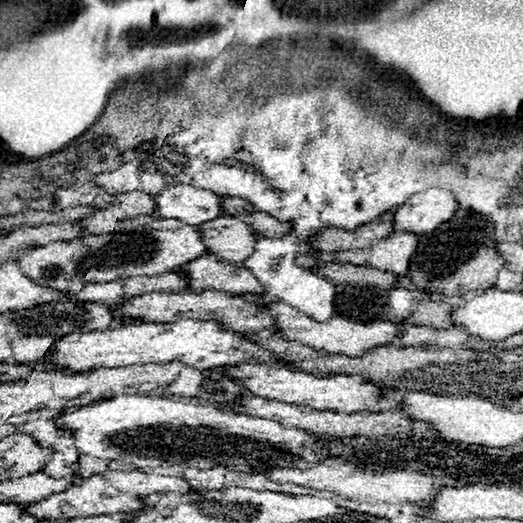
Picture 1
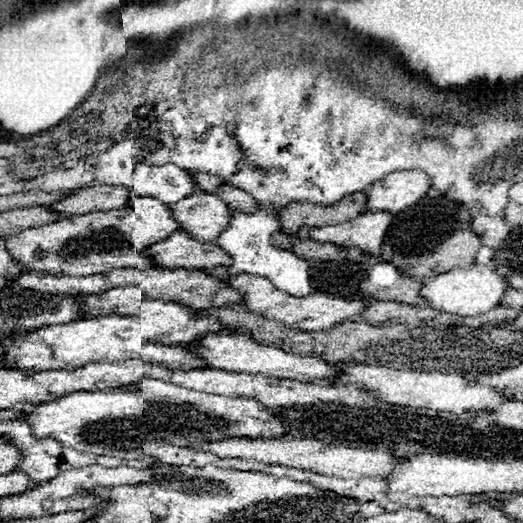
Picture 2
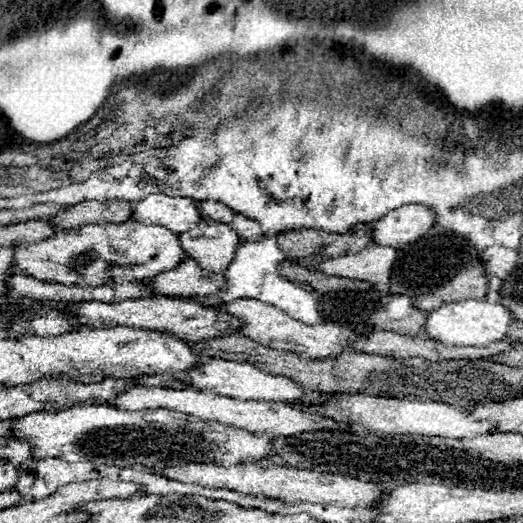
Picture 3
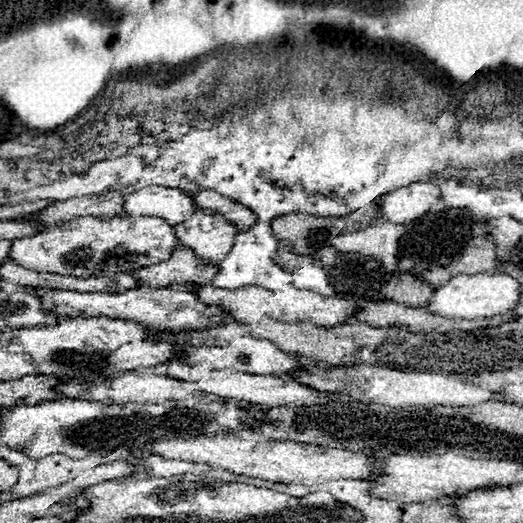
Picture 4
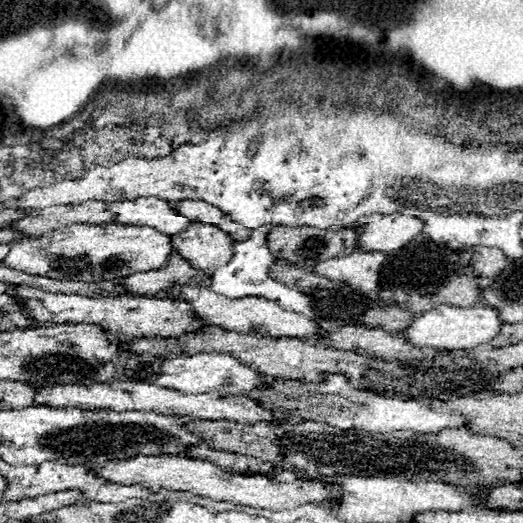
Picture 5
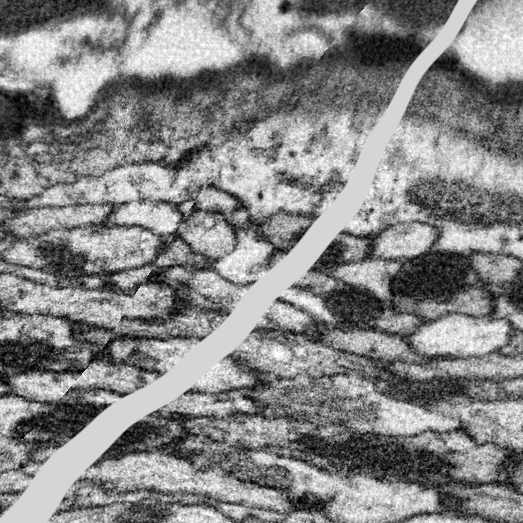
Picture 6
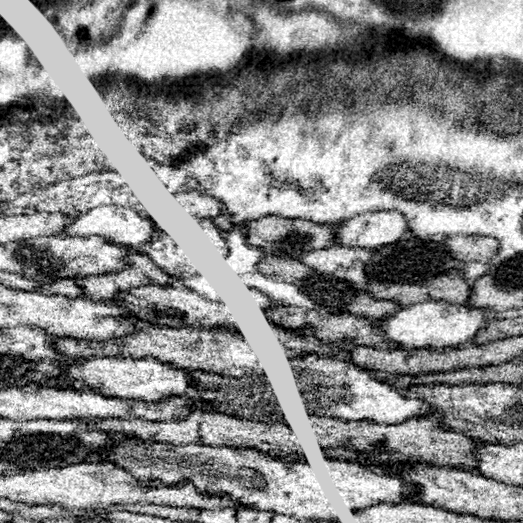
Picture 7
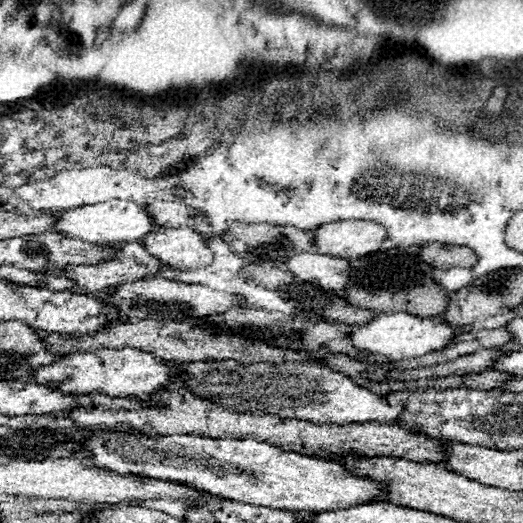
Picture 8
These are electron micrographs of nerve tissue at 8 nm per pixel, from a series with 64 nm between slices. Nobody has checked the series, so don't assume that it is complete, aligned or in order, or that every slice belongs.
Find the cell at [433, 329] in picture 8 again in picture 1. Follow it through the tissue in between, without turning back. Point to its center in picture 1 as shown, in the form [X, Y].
[495, 315]

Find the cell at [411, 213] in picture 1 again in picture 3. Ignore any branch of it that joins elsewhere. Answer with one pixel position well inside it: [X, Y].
[409, 223]

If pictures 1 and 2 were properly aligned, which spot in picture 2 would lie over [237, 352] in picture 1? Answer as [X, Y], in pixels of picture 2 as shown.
[220, 329]

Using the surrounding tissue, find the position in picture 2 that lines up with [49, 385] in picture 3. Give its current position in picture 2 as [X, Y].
[37, 373]

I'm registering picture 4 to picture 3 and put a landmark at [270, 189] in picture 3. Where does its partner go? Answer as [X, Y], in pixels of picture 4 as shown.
[271, 177]

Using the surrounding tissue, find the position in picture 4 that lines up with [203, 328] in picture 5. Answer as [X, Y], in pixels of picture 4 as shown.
[202, 318]

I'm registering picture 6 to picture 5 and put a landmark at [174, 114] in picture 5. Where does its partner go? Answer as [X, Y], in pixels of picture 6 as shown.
[190, 113]

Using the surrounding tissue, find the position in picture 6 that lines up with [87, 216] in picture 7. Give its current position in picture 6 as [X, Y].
[109, 210]

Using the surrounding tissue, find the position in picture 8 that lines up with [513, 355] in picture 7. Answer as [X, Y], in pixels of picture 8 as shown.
[502, 363]

